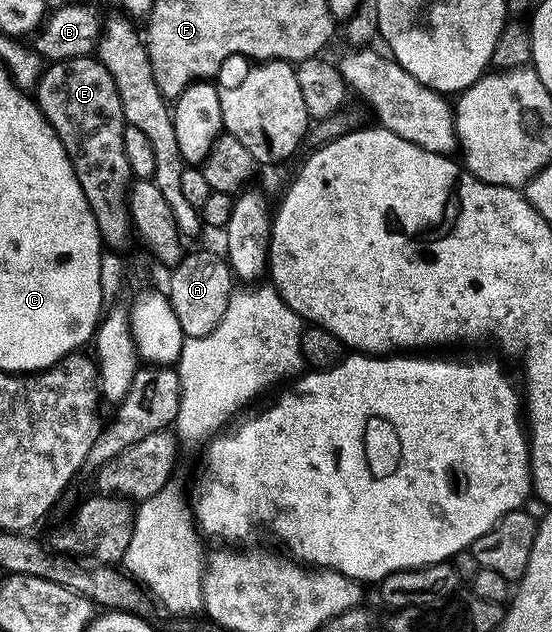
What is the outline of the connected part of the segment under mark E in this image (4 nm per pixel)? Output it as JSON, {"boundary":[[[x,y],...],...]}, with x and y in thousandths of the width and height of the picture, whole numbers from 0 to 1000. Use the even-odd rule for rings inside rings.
{"boundary":[[[159,87],[89,100],[74,114],[63,155],[78,185],[85,185],[92,204],[100,204],[107,223],[114,223],[114,236],[121,236],[121,248],[150,299],[150,312],[158,312],[158,324],[165,324],[165,337],[176,345],[185,386],[197,394],[221,394],[245,372],[241,345],[234,342],[234,299],[243,280],[237,261],[230,261],[230,242],[223,242],[223,210],[230,196],[223,185],[223,166],[216,160],[216,141],[208,141],[201,116],[194,116],[176,92]]]}

